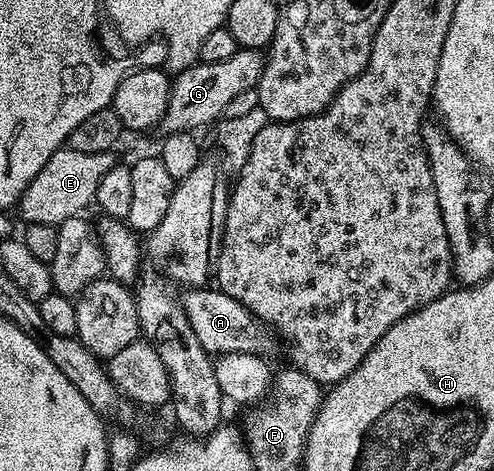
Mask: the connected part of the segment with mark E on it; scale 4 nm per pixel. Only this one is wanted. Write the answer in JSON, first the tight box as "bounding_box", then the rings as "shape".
{"bounding_box":[16,148,116,226],"shape":[[[69,148],[57,150],[40,168],[36,180],[28,184],[22,193],[22,198],[16,207],[17,213],[22,213],[23,223],[48,224],[59,226],[64,220],[77,218],[83,213],[86,205],[91,205],[96,196],[96,188],[100,188],[100,180],[116,165],[113,153],[93,154],[92,152],[76,152]]]}

